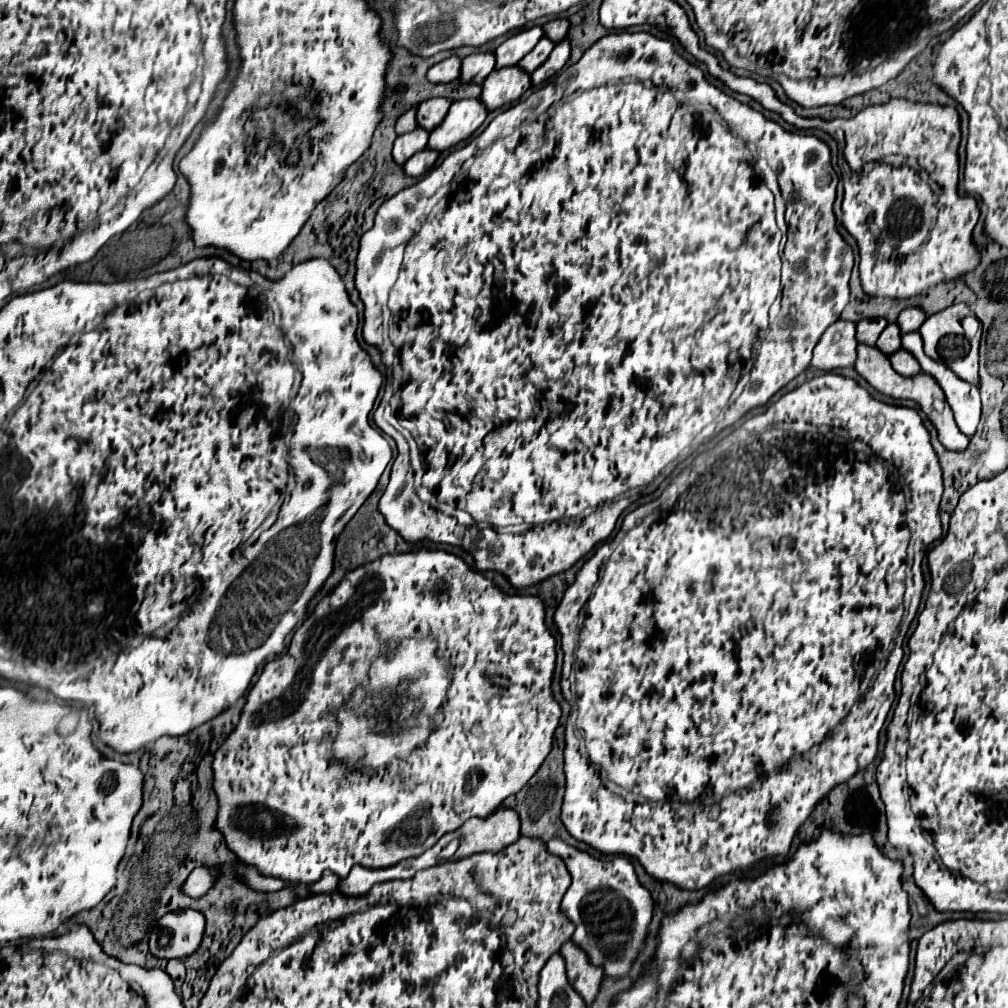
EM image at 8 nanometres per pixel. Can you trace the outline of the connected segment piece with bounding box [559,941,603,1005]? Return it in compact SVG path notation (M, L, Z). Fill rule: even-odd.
M567 941L561 947L561 957L565 959L565 967L567 967L567 979L573 985L573 989L583 997L583 1001L587 1005L591 1005L601 989L601 981L603 981L603 969L593 967L587 961L587 955L573 945L571 941Z

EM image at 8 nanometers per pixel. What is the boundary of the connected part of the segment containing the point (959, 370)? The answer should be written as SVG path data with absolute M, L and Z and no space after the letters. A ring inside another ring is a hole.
M951 305L939 313L929 315L919 333L923 337L925 351L931 359L939 363L943 361L955 375L959 375L967 383L979 385L979 341L983 327L977 315L967 305Z

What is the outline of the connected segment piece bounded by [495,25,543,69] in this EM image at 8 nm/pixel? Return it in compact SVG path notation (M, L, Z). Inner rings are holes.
M535 25L531 29L525 29L521 33L515 33L507 41L503 41L495 49L495 59L497 59L495 69L503 69L503 67L517 65L537 45L537 41L541 37L543 37L543 29L539 25Z

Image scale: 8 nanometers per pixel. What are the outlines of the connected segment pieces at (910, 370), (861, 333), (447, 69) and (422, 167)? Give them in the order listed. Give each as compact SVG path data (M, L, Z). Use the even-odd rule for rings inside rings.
M905 349L895 351L895 353L893 353L889 359L891 359L893 369L895 369L899 375L913 377L913 375L919 375L919 373L921 373L921 367L919 367L917 359L915 359L915 357L913 357L909 351L905 351Z
M863 319L857 323L857 341L863 345L875 345L885 327L885 319Z
M449 57L449 59L433 65L427 71L427 79L431 83L451 83L459 77L459 67L461 67L461 59L459 57Z
M423 149L423 151L419 151L419 153L415 153L413 157L407 159L407 163L403 165L403 171L409 177L421 177L421 175L425 175L433 167L433 163L437 161L437 157L439 157L437 151Z

